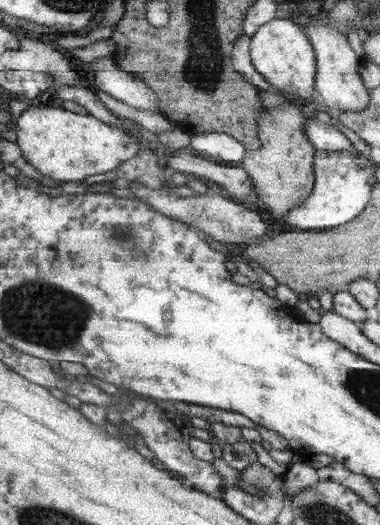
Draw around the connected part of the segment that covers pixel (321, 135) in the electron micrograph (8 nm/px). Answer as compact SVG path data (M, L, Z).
M316 117L306 120L305 132L317 150L344 151L353 148L350 139L336 126L328 125Z

